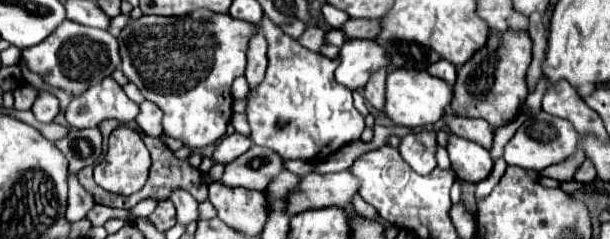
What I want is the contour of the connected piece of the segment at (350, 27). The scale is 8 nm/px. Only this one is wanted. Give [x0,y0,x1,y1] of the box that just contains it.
[341,19,379,39]

